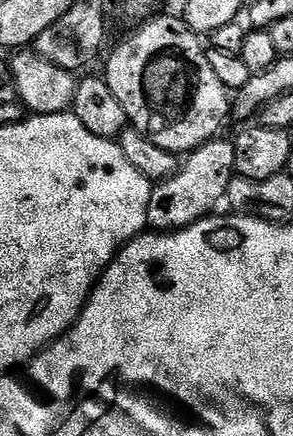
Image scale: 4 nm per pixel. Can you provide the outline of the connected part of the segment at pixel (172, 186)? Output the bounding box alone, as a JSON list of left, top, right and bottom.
[147,138,235,232]

